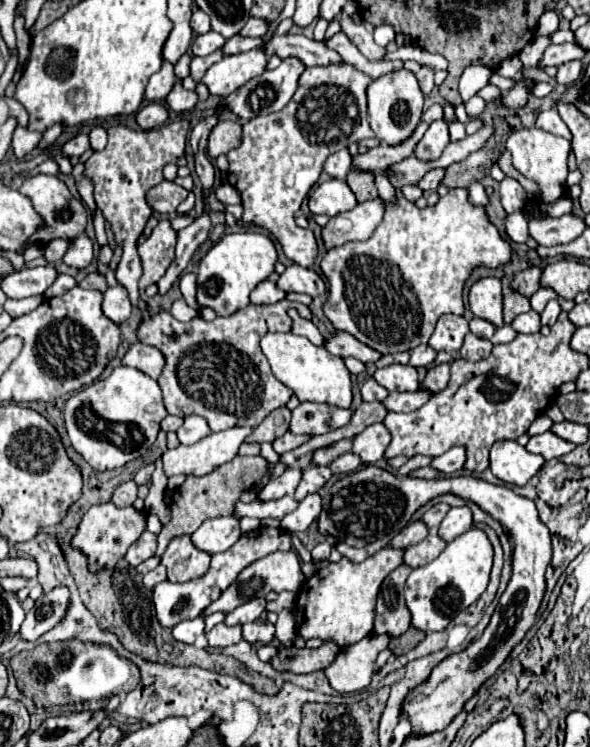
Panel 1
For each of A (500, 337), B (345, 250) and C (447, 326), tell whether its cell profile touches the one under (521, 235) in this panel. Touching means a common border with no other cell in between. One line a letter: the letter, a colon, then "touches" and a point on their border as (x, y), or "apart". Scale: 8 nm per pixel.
A: apart
B: touches (506, 238)
C: apart

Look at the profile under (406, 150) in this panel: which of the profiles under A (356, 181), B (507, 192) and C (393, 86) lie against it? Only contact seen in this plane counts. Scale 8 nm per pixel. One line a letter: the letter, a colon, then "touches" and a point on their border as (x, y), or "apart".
A: touches (363, 168)
B: apart
C: touches (403, 139)

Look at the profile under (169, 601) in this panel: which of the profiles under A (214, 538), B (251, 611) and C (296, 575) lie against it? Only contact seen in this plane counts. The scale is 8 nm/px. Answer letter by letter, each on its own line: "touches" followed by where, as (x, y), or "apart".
A: touches (229, 547)
B: apart
C: touches (239, 575)

